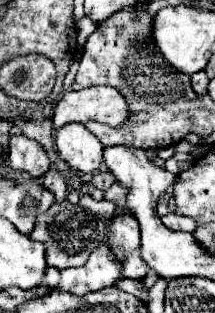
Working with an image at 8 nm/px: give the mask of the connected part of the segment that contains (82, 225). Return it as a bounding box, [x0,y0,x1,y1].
[30,201,106,269]

